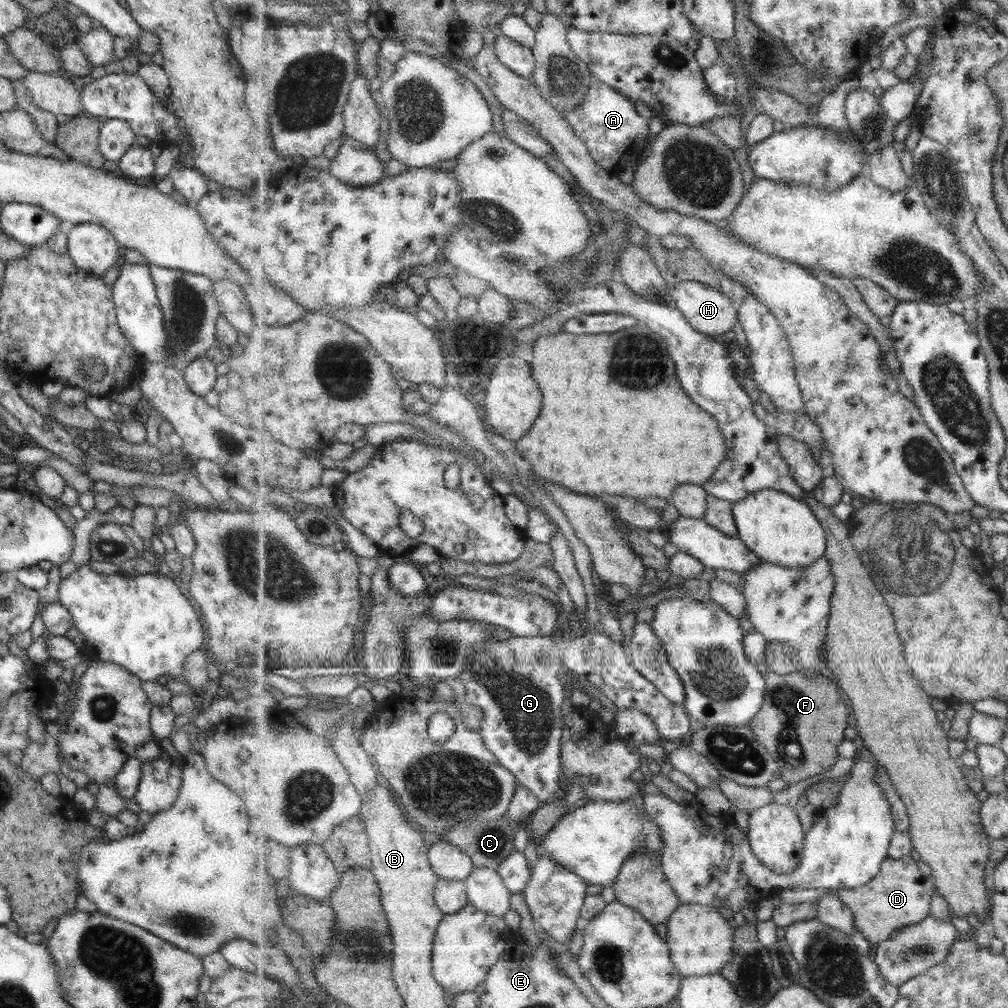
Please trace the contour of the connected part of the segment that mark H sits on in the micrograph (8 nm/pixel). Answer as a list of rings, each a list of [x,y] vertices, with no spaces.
[[[681,281],[669,286],[676,308],[703,334],[725,334],[738,322],[738,305],[726,294],[697,281]]]

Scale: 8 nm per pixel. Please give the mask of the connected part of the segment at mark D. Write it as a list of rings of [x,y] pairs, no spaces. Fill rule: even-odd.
[[[888,856],[880,873],[871,882],[854,889],[841,889],[837,895],[854,911],[855,926],[865,940],[879,944],[891,939],[897,931],[925,920],[931,914],[936,891],[935,877],[932,873],[923,874],[911,856],[900,859]]]

